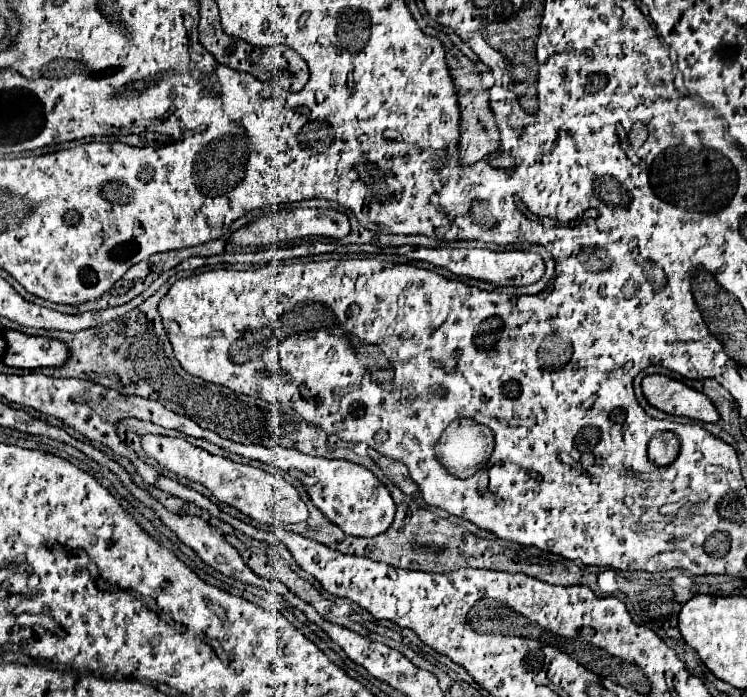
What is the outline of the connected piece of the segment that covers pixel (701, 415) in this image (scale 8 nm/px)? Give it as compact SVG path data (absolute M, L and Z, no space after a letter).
M653 374L653 376L643 378L641 388L643 388L643 396L647 398L647 402L661 412L667 412L673 416L685 416L685 418L699 420L699 422L719 420L719 414L713 402L705 394L685 386L679 380Z

